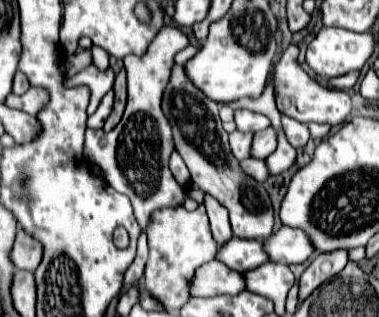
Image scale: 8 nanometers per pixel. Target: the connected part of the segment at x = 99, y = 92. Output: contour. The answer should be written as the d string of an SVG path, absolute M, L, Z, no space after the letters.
M89 65L87 69L79 71L73 79L73 85L87 85L89 91L91 91L91 99L89 99L89 109L87 113L93 115L99 101L103 99L103 95L113 87L113 79L115 79L115 73L113 69L107 69L107 71L99 71L95 65Z

